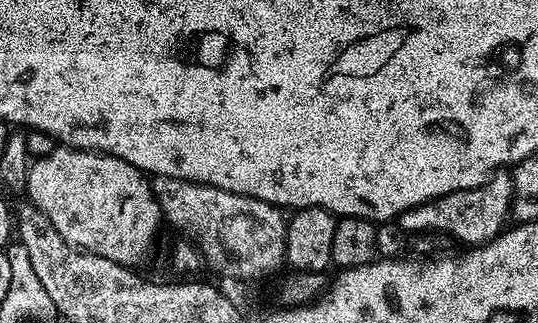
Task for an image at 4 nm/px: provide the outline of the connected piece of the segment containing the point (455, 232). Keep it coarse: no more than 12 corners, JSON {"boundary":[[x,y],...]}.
{"boundary":[[513,174],[413,205],[398,220],[413,234],[442,232],[475,247],[500,236]]}

